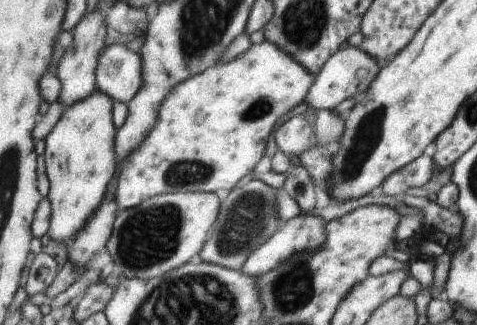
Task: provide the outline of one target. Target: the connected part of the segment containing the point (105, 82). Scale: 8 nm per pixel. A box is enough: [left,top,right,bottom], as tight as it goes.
[98,44,144,103]

